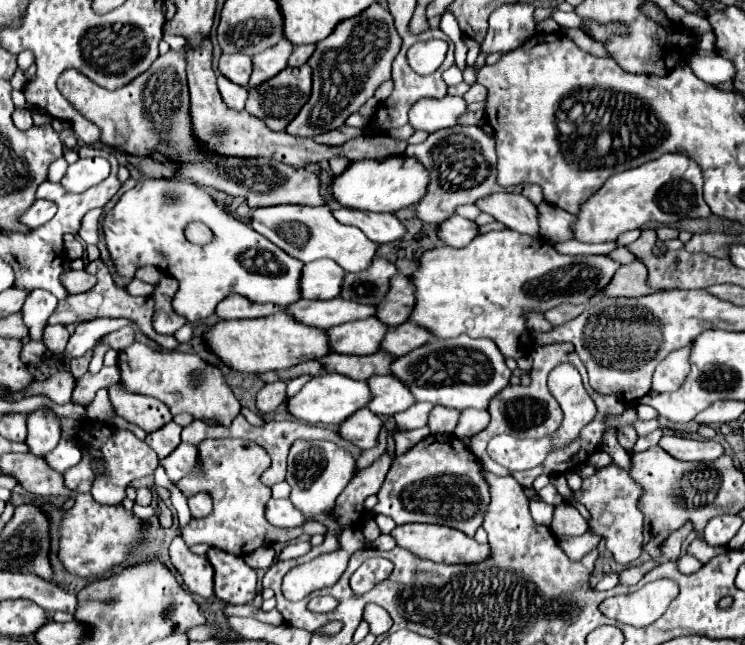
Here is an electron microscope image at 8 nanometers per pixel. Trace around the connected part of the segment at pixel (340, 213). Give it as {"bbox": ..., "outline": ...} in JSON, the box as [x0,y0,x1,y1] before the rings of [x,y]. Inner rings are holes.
{"bbox":[334,208,406,244],"outline":[[[340,208],[340,210],[334,210],[334,216],[342,224],[358,226],[370,240],[378,244],[400,240],[406,234],[406,226],[396,218],[396,214],[376,214],[376,212],[366,214],[354,208]]]}

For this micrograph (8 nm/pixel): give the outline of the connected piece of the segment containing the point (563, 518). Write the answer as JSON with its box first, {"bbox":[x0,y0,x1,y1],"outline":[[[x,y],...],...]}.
{"bbox":[550,504,586,536],"outline":[[[560,504],[554,510],[554,520],[550,528],[556,536],[580,536],[586,532],[586,520],[574,506]]]}

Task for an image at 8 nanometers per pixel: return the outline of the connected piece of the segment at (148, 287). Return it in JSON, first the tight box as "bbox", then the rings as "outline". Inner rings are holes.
{"bbox":[126,280,152,296],"outline":[[[132,280],[128,286],[126,286],[126,290],[128,292],[132,292],[132,296],[150,296],[152,294],[152,284],[146,284],[146,282],[142,282],[142,280]]]}

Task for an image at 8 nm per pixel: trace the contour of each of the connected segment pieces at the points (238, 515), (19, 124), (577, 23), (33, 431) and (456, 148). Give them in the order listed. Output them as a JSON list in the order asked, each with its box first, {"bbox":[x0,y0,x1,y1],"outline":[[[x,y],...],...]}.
[{"bbox":[176,440,326,556],"outline":[[[204,440],[198,446],[198,450],[200,450],[204,474],[186,476],[176,486],[186,498],[198,492],[210,494],[212,512],[204,518],[190,518],[190,522],[182,528],[182,538],[188,546],[208,544],[224,552],[232,552],[236,556],[246,556],[260,546],[284,544],[290,538],[298,538],[302,534],[312,536],[326,533],[326,527],[315,521],[295,528],[276,528],[268,524],[268,520],[264,518],[264,508],[266,508],[266,502],[270,500],[270,488],[260,482],[260,476],[270,466],[270,456],[256,442]]]},{"bbox":[14,110,34,130],"outline":[[[16,110],[14,112],[14,124],[16,124],[16,128],[20,128],[20,130],[28,130],[34,122],[32,122],[32,114],[28,112],[28,110]]]},{"bbox":[552,12,588,28],"outline":[[[554,12],[552,18],[560,24],[560,26],[568,26],[568,28],[580,28],[582,24],[588,24],[588,20],[580,18],[574,12]]]},{"bbox":[26,410,60,458],"outline":[[[36,410],[28,416],[28,438],[26,444],[30,454],[44,458],[60,442],[60,426],[56,414],[50,410]]]},{"bbox":[406,126,506,224],"outline":[[[452,126],[438,130],[430,134],[426,142],[408,146],[406,154],[416,156],[430,170],[428,194],[422,198],[422,202],[416,204],[416,212],[424,222],[442,224],[444,220],[454,216],[454,210],[458,206],[474,204],[484,196],[506,190],[496,182],[494,140],[488,138],[480,126]]]}]

